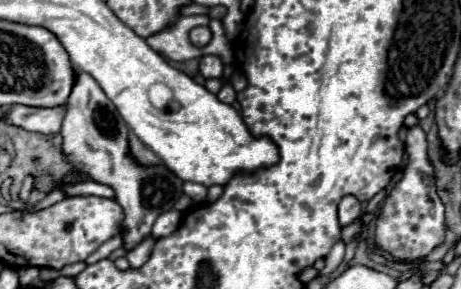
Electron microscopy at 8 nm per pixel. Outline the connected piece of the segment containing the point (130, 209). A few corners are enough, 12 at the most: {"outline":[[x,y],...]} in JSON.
{"outline":[[88,73],[60,135],[74,171],[114,189],[126,249],[182,195],[132,157],[126,121]]}

